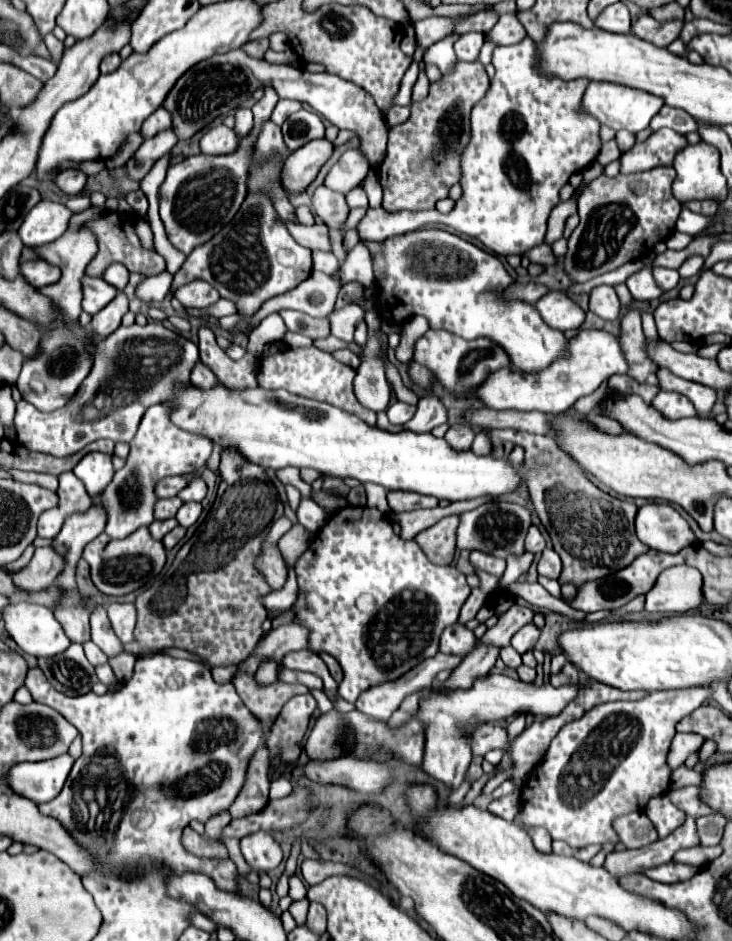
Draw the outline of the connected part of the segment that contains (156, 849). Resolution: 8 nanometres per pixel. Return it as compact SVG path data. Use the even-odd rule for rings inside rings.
M153 654L153 656L145 656L145 658L137 658L137 664L135 664L135 672L133 672L133 678L129 682L123 682L117 686L117 690L111 694L103 694L103 696L97 696L95 692L89 692L89 694L83 694L83 696L77 696L77 698L71 698L71 696L65 696L63 692L57 692L47 680L45 680L45 674L39 670L39 668L33 668L27 672L27 678L25 678L25 686L29 688L31 696L35 702L41 702L41 704L47 704L51 708L55 708L61 716L65 716L65 720L69 720L79 732L81 732L81 738L83 738L83 754L79 760L75 760L73 764L73 770L65 782L65 788L61 790L61 794L57 798L53 798L51 802L45 802L45 804L39 804L39 810L47 816L53 816L57 820L63 822L63 826L71 832L71 836L81 842L83 846L87 846L89 850L95 850L97 852L97 858L103 862L105 868L115 868L115 866L135 866L137 862L141 864L147 864L149 862L167 862L169 866L173 866L173 870L195 870L195 872L203 872L207 876L213 876L215 882L221 886L221 888L227 888L227 890L237 890L237 868L236 865L230 860L217 860L215 859L200 859L193 858L189 854L185 854L183 846L181 846L181 832L183 828L191 822L191 820L199 820L199 822L207 822L211 816L215 816L217 812L225 812L229 810L229 806L235 802L235 798L239 796L239 792L243 790L245 786L245 780L247 780L247 768L249 768L249 762L251 758L255 756L255 752L259 748L267 748L269 752L269 782L281 778L287 774L287 770L291 770L291 766L299 760L301 756L301 742L303 742L303 736L309 728L309 720L317 708L317 702L311 694L305 694L305 696L293 696L285 706L283 710L279 712L279 716L269 724L265 726L255 714L251 714L247 710L247 706L241 702L235 686L231 682L227 684L217 684L209 672L209 668L205 668L203 664L197 664L193 660L183 660L183 658L171 658L167 654ZM279 758L279 764L275 768L271 768L273 760Z

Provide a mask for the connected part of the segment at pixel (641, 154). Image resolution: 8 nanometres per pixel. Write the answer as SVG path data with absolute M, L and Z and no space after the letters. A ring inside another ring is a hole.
M657 130L643 144L635 144L621 156L621 174L645 172L655 166L671 166L673 156L687 144L675 130Z

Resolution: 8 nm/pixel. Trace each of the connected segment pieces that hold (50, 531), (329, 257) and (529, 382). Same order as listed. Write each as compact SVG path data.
M57 508L47 510L39 518L39 536L41 538L55 538L61 532L63 522L65 522L65 518L61 516L61 512Z
M313 252L313 270L325 272L325 274L335 274L339 268L337 258L331 252Z
M581 330L575 338L569 340L569 358L553 362L545 368L539 378L535 380L531 374L523 374L521 370L503 368L491 374L483 386L477 390L477 398L485 402L493 410L539 410L547 414L561 414L567 412L575 400L581 396L593 394L601 388L615 374L627 374L629 362L625 360L623 348L619 346L619 338L603 330Z

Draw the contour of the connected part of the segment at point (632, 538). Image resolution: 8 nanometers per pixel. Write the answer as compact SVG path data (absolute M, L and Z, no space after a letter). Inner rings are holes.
M493 430L491 434L493 452L503 456L501 442L513 442L525 448L527 464L527 486L541 524L551 536L555 552L563 560L563 572L559 584L573 584L581 588L585 582L609 576L629 566L637 556L649 548L635 536L635 514L637 506L609 496L599 490L587 476L585 470L565 454L551 436L533 436L515 430Z

